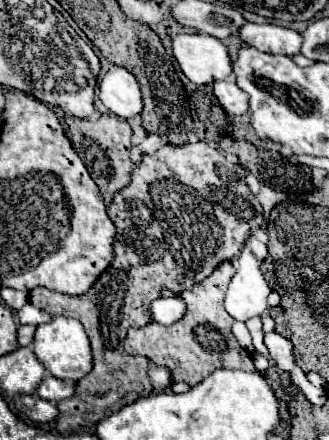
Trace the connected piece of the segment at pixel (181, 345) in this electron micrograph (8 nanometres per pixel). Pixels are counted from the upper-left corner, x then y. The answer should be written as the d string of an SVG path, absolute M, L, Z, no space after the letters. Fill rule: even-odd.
M223 262L209 278L199 282L193 290L181 292L179 296L187 304L187 314L173 326L151 322L142 328L129 328L127 338L123 342L125 350L132 356L147 356L149 360L155 360L155 364L165 364L171 370L173 382L185 382L189 386L199 384L203 378L207 378L219 368L255 372L253 358L237 344L235 336L231 334L233 318L223 308L223 298L231 274L233 266L229 262Z

